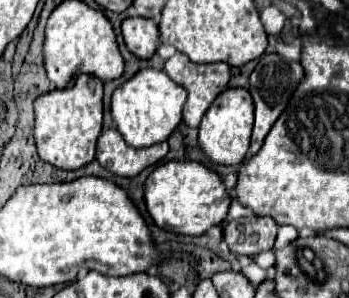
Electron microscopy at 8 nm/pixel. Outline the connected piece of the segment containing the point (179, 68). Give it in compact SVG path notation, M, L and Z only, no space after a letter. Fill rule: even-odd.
M176 52L166 60L166 74L186 88L188 100L182 110L186 126L198 126L208 106L226 88L230 80L230 66L226 62L218 64L196 64L182 52Z

